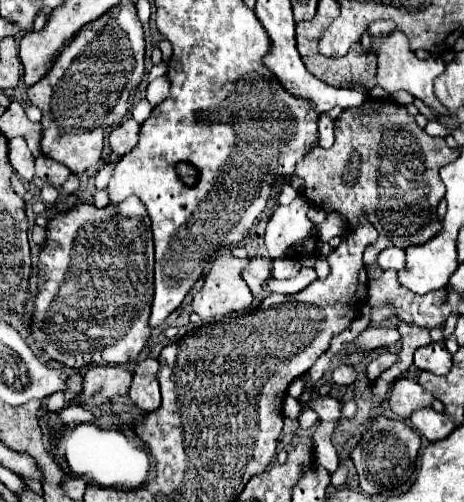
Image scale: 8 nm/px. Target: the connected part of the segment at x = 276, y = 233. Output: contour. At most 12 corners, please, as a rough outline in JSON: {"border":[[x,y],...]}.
{"border":[[300,194],[278,206],[264,234],[272,258],[306,240],[318,226]]}

